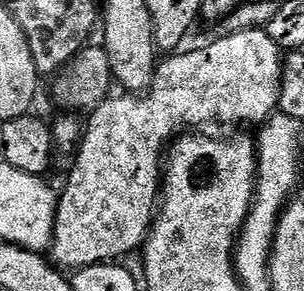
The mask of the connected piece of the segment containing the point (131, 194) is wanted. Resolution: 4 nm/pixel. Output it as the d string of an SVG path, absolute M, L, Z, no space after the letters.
M250 28L244 32L230 32L220 35L220 40L215 40L212 44L207 44L204 48L195 48L192 52L180 51L178 54L171 54L167 60L158 65L155 76L151 79L151 86L142 94L112 94L107 97L101 106L97 106L95 111L90 113L85 120L85 131L83 139L78 145L77 153L79 157L75 160L75 165L71 168L71 177L67 180L67 189L59 196L59 213L55 216L55 241L49 249L49 256L60 269L78 270L88 268L94 264L106 264L118 261L119 256L127 256L131 251L142 249L145 241L154 225L157 209L161 204L161 185L165 179L165 153L169 145L176 138L184 135L188 130L199 130L202 124L255 124L262 126L276 115L279 107L279 95L281 94L281 78L283 77L283 58L284 53L269 38L266 30L261 28Z

